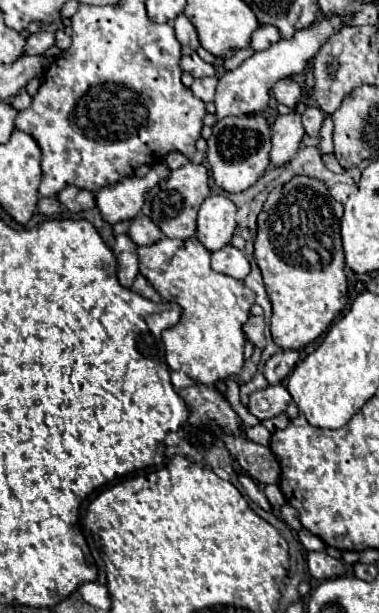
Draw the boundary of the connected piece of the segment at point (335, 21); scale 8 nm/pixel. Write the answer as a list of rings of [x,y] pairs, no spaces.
[[[320,18],[306,30],[298,30],[294,38],[290,40],[280,40],[274,46],[270,46],[264,52],[256,52],[252,58],[248,58],[242,66],[236,70],[226,72],[216,88],[216,116],[226,118],[226,116],[242,116],[242,114],[256,114],[264,112],[268,106],[268,92],[278,82],[280,78],[288,78],[294,74],[304,72],[308,60],[322,48],[322,44],[336,34],[342,28],[340,18]]]

